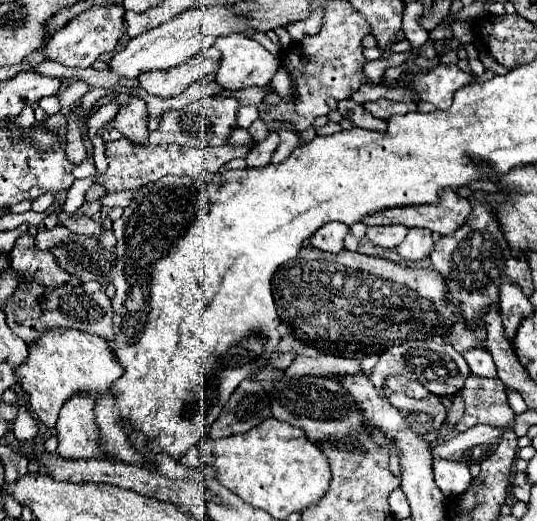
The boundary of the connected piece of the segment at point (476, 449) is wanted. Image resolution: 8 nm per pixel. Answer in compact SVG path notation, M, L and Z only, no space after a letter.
M476 425L464 433L432 445L432 459L456 459L458 463L474 465L490 457L500 441L500 429Z

